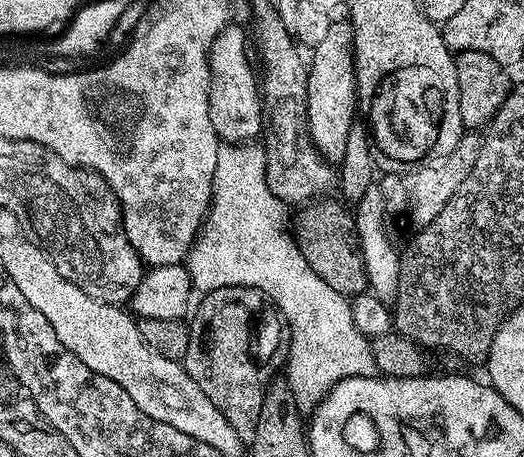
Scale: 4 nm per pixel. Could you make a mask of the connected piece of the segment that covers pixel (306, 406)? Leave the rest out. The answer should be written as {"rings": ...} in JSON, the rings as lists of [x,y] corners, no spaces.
{"rings":[[[222,145],[216,153],[216,173],[210,198],[210,212],[206,222],[184,263],[190,272],[193,290],[198,293],[215,291],[221,287],[255,287],[278,308],[288,328],[288,351],[290,364],[284,378],[290,382],[292,397],[296,397],[298,409],[303,413],[313,412],[316,404],[342,379],[357,375],[374,375],[376,368],[372,349],[365,335],[361,335],[352,321],[351,300],[336,293],[304,261],[304,253],[296,245],[292,234],[292,215],[288,204],[266,184],[266,157],[254,145]]]}

